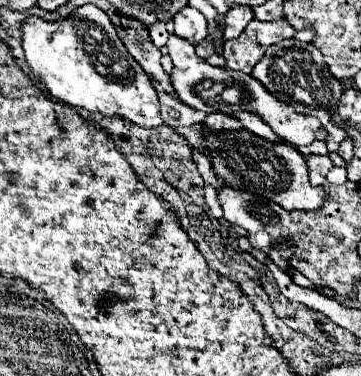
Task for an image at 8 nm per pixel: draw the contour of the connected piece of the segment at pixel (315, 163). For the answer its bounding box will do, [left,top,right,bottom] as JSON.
[306,155,334,185]

